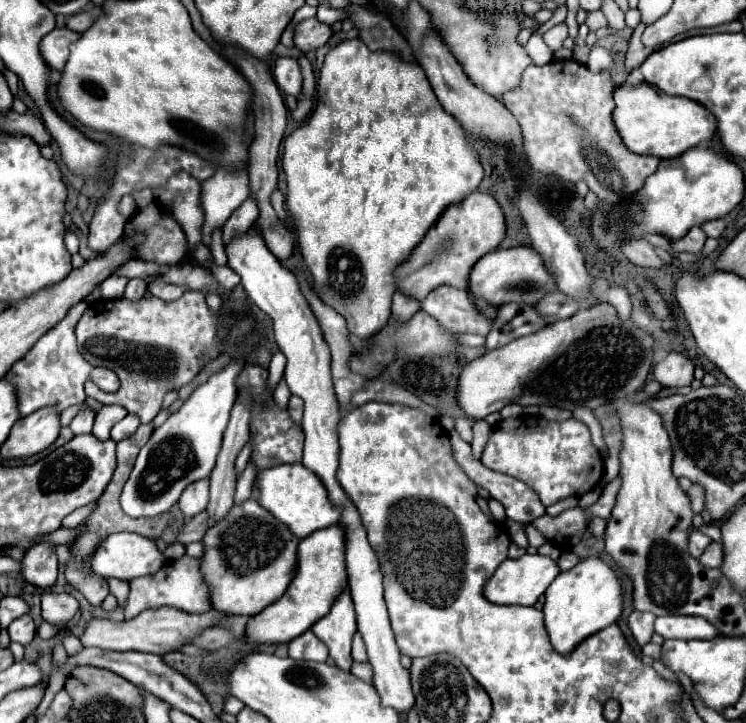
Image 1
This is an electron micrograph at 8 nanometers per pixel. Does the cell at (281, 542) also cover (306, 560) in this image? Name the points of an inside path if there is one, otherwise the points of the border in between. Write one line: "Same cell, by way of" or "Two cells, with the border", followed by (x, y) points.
Two cells, with the border (249, 617), (261, 613), (267, 605), (280, 599), (287, 590), (295, 574), (296, 552), (300, 540)

